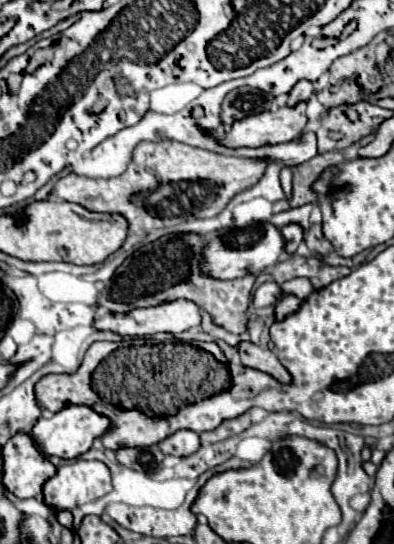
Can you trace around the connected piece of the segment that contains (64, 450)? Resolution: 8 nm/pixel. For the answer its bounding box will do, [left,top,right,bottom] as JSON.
[31,405,109,459]

